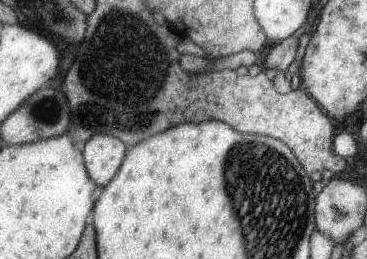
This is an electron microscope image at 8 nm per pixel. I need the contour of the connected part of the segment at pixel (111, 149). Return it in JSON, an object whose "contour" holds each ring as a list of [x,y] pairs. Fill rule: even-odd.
{"contour":[[[97,134],[84,143],[86,166],[93,180],[106,186],[124,164],[126,144],[112,135]]]}

